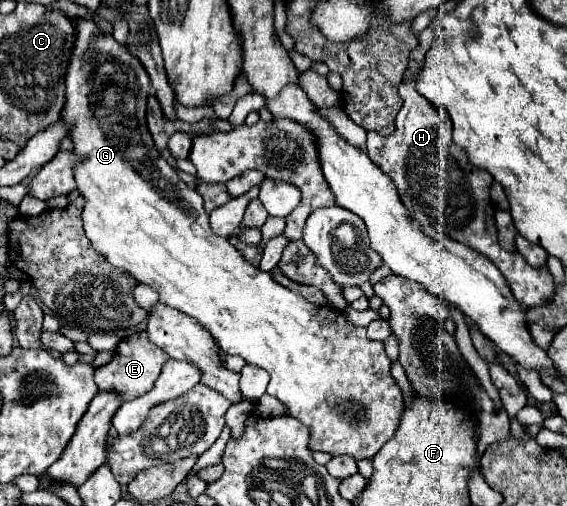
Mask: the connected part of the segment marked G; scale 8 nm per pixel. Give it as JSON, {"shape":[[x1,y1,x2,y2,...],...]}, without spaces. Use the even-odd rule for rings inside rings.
{"shape":[[74,17,72,19,74,29,76,29,76,41,74,41,74,51,68,63,68,71,66,71,66,103,60,111,60,119,70,127,70,139,74,143,74,155,78,155,82,161,78,161,74,165,74,179,76,179,76,189,78,193,84,197,84,211,82,211,82,221,84,221,84,231,86,237,90,239,92,247,106,257,106,261,110,265,114,265,116,269,126,271,130,277,134,277,138,283,146,283,150,285,154,291,160,293,160,301,168,307,174,307,178,311,182,311,184,315,196,319,202,327,206,327,206,331,216,339,218,347,228,353,228,355,240,355,246,363,250,365,258,365,262,369,266,369,270,373,270,385,268,385,268,393,278,397,290,411,292,417,300,419,308,429,310,429,310,449,312,451,328,451,332,455,352,455,356,461,372,457,380,451,380,447,396,433,398,425,400,425,400,417,404,411,404,403,402,403,402,393,400,387,396,385,396,381,390,375,390,361,386,357,384,351,384,343,380,341,368,341,366,337,366,327,356,327,350,325,344,317,344,313,338,313,332,307,316,307,310,301,306,301,302,295,292,293,290,289,278,285,270,273,260,271,258,267,254,267,252,263,248,263,240,251,224,237,218,237,212,233,210,223,208,223,208,213,204,209,202,197,190,189,176,173,176,169,168,163,168,161,160,161,160,153,154,147,152,135,148,133,146,127,146,99,150,95,150,77,146,73,146,69,142,67,142,63,138,61,138,57,134,57,126,45,120,45,112,33,106,33,104,29,100,29,100,25,96,21,84,19,84,17]]}

